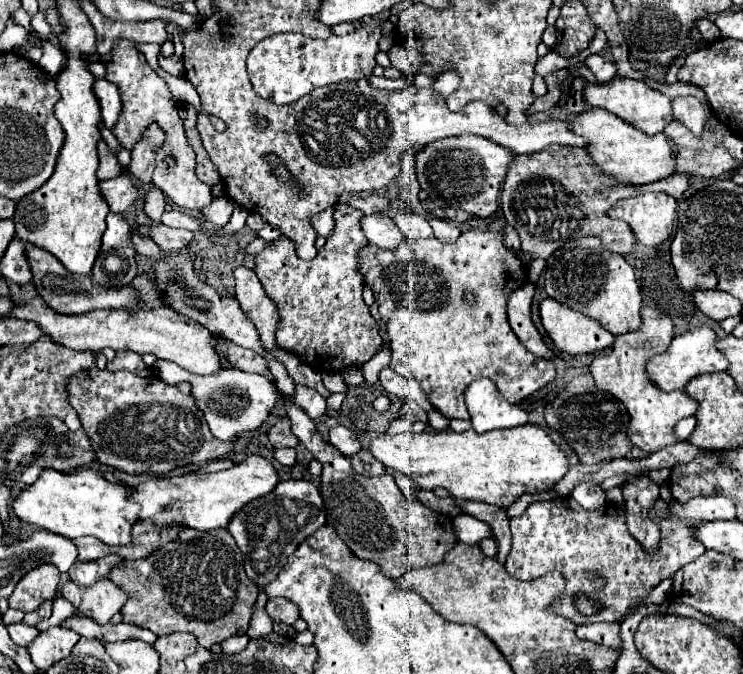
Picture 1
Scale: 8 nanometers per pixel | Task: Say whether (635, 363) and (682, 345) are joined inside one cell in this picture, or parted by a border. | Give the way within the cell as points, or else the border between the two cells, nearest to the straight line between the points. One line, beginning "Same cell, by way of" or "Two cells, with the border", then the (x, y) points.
Two cells, with the border (675, 334), (667, 351), (653, 356), (647, 362), (646, 369), (650, 379), (661, 390), (674, 392), (685, 389)

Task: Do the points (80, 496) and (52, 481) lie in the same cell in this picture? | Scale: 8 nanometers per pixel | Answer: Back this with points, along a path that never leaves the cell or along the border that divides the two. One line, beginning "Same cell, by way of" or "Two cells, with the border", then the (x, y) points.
Same cell, by way of (66, 490)

